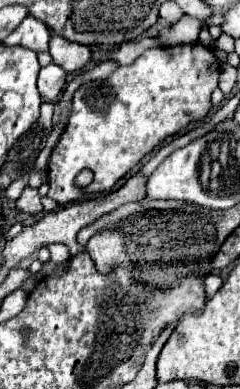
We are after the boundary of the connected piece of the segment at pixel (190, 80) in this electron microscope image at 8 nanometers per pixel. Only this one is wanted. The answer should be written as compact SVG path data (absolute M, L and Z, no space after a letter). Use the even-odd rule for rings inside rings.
M186 44L186 46L170 46L170 48L150 48L142 56L138 56L130 66L120 66L106 80L94 80L80 86L80 90L74 94L68 126L50 156L48 196L54 198L58 204L66 206L88 194L110 192L114 184L128 170L132 170L148 152L152 152L154 146L158 146L166 136L176 134L188 122L200 120L208 114L212 106L210 94L218 86L218 72L220 72L220 64L216 62L212 50L200 44ZM84 168L90 168L94 172L94 182L88 184L86 188L80 188L74 184L74 178Z

